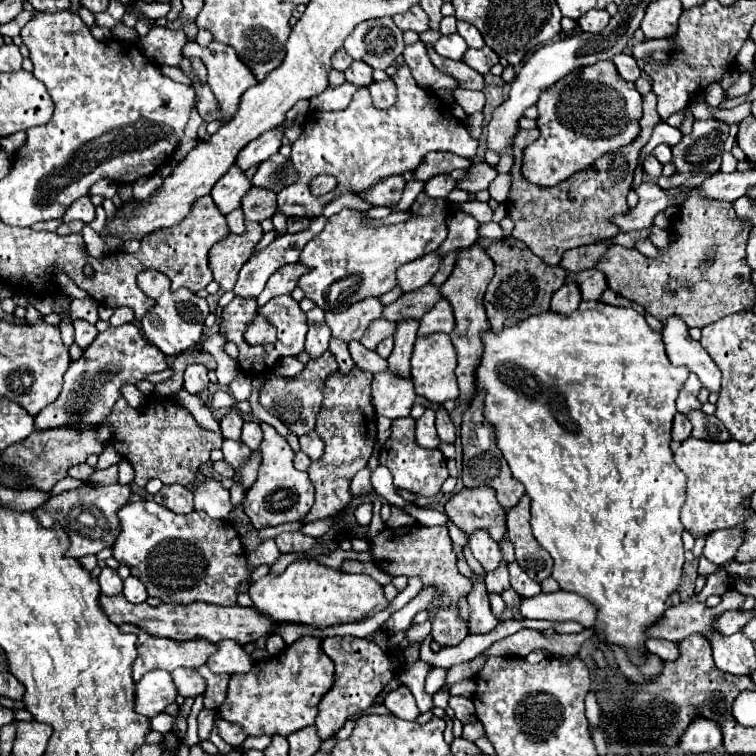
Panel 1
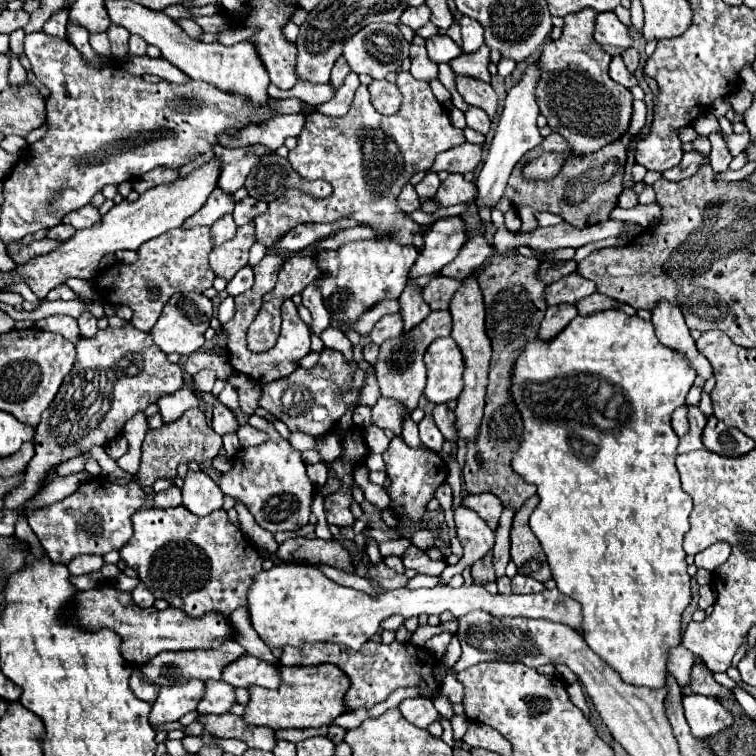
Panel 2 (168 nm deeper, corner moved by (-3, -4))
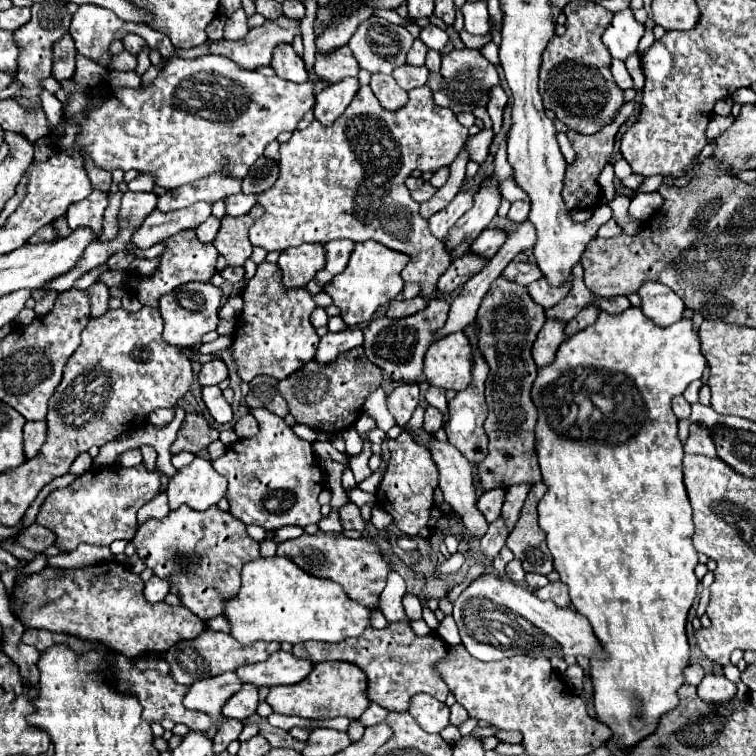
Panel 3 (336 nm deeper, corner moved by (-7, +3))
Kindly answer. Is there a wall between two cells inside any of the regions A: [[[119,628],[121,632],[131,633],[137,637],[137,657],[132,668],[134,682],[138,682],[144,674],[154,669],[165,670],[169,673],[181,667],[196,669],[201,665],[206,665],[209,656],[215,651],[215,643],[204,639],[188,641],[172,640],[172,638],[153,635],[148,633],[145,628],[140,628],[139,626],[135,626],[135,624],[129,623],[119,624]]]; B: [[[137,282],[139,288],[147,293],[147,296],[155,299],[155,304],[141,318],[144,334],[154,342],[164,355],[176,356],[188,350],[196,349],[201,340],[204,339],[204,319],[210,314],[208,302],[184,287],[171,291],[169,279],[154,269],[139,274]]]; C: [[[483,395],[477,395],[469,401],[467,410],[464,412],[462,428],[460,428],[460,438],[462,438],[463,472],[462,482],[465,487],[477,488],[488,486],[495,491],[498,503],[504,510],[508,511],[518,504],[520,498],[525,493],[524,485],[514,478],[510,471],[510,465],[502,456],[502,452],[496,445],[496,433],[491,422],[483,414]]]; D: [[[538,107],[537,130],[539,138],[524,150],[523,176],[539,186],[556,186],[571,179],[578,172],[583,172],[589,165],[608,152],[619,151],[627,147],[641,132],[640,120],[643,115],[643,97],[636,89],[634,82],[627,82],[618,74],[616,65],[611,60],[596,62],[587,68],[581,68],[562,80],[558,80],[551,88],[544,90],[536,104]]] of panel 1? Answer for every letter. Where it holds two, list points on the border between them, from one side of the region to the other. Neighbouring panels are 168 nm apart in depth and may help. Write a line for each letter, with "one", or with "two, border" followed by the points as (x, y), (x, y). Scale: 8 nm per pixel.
A: one
B: one
C: one
D: one

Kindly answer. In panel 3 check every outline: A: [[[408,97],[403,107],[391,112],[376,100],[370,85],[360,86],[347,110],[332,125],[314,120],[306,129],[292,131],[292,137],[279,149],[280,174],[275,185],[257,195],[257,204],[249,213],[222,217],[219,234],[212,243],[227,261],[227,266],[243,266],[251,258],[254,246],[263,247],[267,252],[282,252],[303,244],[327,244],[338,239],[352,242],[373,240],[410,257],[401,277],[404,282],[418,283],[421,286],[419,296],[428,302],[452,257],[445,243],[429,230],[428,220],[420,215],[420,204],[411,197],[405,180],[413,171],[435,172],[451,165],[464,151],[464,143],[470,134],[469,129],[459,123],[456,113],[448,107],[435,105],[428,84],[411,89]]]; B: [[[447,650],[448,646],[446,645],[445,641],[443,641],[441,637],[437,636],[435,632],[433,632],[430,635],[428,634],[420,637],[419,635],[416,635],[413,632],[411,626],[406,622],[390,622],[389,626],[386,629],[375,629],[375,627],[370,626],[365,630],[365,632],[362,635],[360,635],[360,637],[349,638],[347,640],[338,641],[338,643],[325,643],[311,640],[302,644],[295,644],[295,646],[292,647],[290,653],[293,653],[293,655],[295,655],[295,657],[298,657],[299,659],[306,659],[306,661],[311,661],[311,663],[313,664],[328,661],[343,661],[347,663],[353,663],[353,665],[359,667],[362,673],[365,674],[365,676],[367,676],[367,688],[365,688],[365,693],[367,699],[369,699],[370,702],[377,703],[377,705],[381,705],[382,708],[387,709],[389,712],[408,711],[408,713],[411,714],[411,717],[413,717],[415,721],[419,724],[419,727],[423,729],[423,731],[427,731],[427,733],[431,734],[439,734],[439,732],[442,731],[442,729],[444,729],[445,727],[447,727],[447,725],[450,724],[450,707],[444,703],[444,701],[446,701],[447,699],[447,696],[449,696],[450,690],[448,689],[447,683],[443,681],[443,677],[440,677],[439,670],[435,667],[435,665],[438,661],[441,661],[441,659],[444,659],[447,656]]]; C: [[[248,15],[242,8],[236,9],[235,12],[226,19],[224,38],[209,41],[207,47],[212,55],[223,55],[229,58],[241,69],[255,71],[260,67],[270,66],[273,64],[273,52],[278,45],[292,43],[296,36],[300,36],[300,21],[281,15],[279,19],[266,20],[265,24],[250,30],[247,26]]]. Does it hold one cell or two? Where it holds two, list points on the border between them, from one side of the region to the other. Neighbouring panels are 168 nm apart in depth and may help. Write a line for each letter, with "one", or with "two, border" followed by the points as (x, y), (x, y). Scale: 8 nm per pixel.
A: two, border (257, 204), (263, 209), (263, 212), (248, 229), (248, 238), (253, 246)
B: two, border (443, 702), (428, 693), (418, 692), (409, 700), (408, 710)
C: two, border (249, 29), (241, 38), (223, 38)

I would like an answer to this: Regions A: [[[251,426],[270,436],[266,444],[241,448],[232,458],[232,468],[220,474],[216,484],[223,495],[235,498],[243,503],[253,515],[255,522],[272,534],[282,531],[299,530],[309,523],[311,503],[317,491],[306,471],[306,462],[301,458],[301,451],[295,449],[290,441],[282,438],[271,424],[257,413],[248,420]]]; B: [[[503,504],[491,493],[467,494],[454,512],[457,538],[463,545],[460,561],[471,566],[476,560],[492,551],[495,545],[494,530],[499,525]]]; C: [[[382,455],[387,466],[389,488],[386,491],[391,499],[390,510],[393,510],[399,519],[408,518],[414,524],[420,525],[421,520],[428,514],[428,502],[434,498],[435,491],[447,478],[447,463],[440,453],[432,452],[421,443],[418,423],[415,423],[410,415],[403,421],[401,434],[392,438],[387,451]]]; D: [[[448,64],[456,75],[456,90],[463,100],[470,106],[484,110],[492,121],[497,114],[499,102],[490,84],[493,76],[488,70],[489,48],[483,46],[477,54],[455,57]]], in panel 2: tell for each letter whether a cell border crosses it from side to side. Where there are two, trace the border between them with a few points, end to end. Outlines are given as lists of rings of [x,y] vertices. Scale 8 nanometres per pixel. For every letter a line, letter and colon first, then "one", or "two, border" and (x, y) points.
A: one
B: two, border (462, 504), (470, 507), (493, 531)
C: two, border (400, 434), (402, 440), (410, 447), (425, 447)
D: two, border (456, 75), (467, 75), (489, 83)

